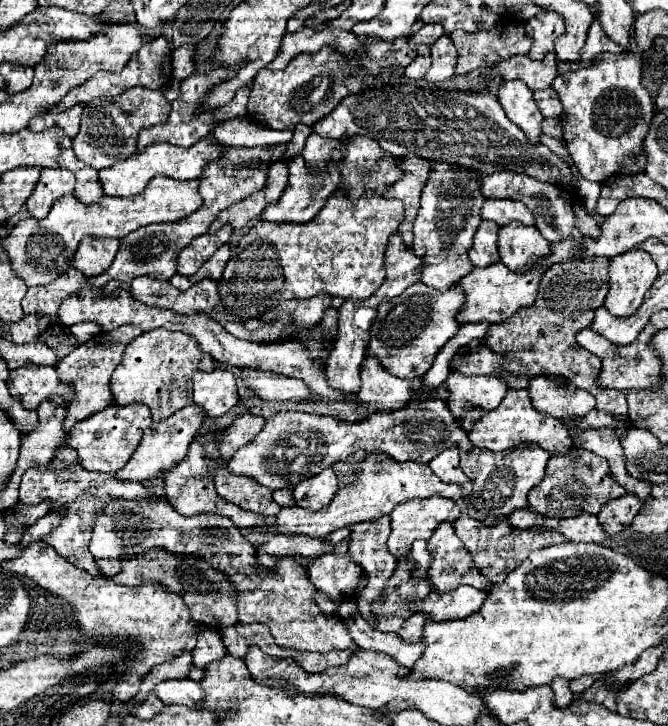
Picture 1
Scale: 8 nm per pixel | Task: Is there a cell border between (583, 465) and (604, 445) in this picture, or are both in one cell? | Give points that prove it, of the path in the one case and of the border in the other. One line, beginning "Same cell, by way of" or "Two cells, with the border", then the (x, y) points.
Two cells, with the border (579, 447), (584, 447), (586, 450), (605, 458), (609, 464), (609, 477), (620, 483), (627, 492)

